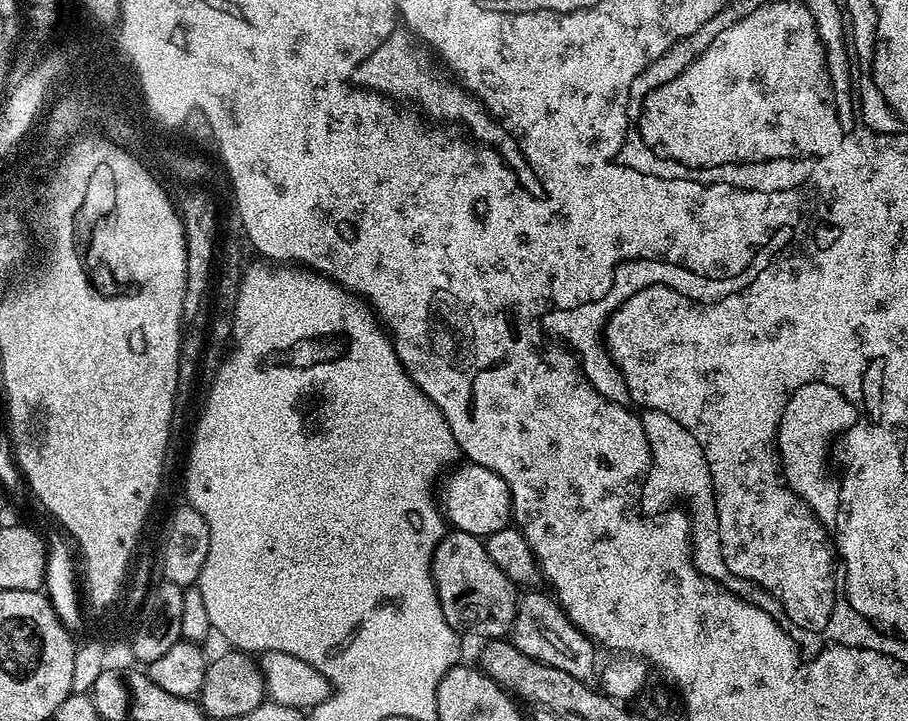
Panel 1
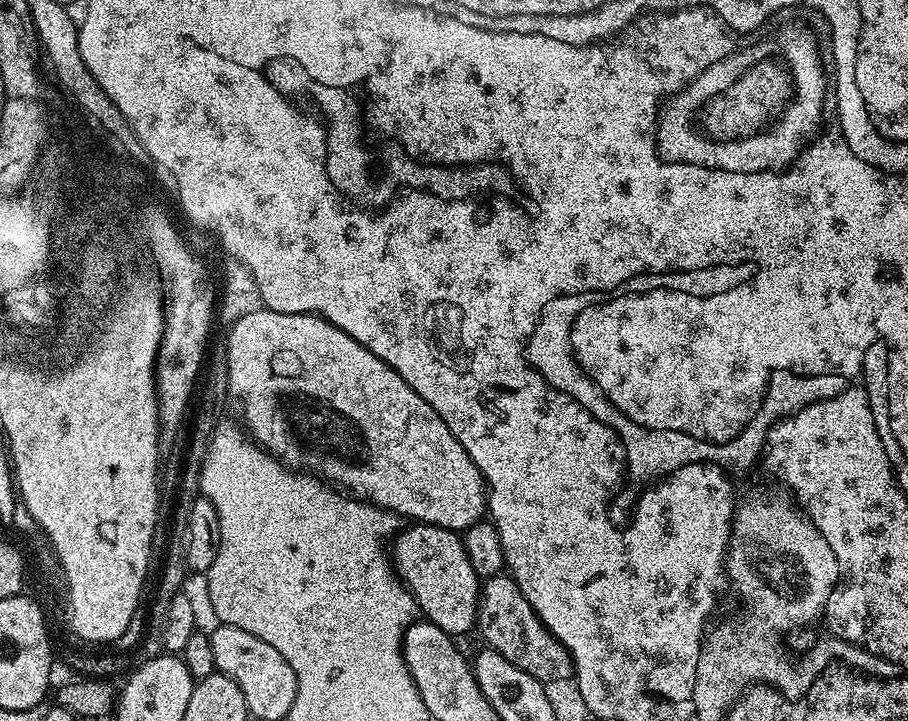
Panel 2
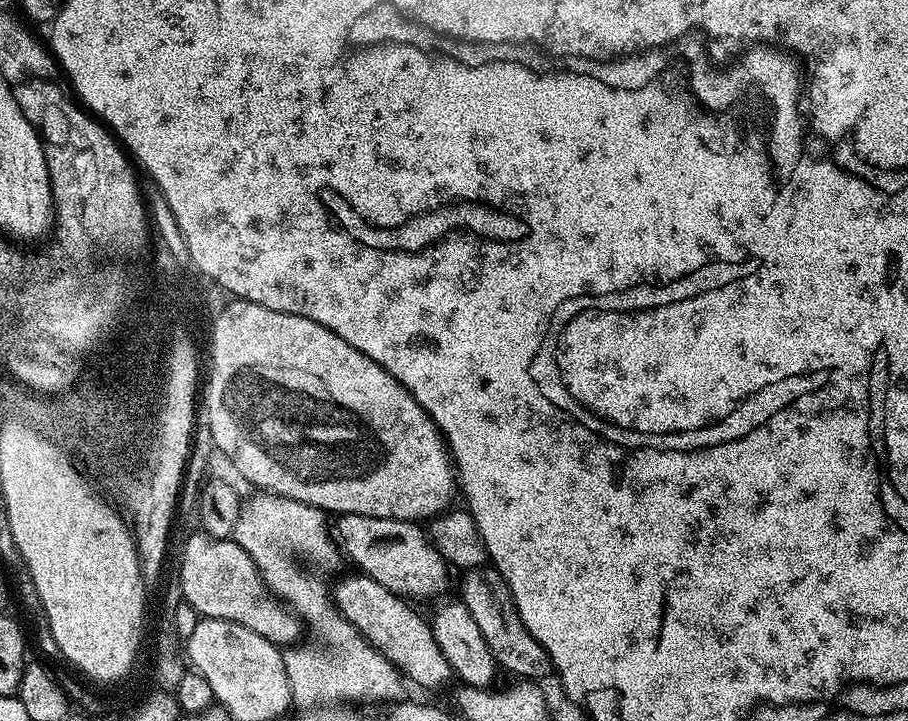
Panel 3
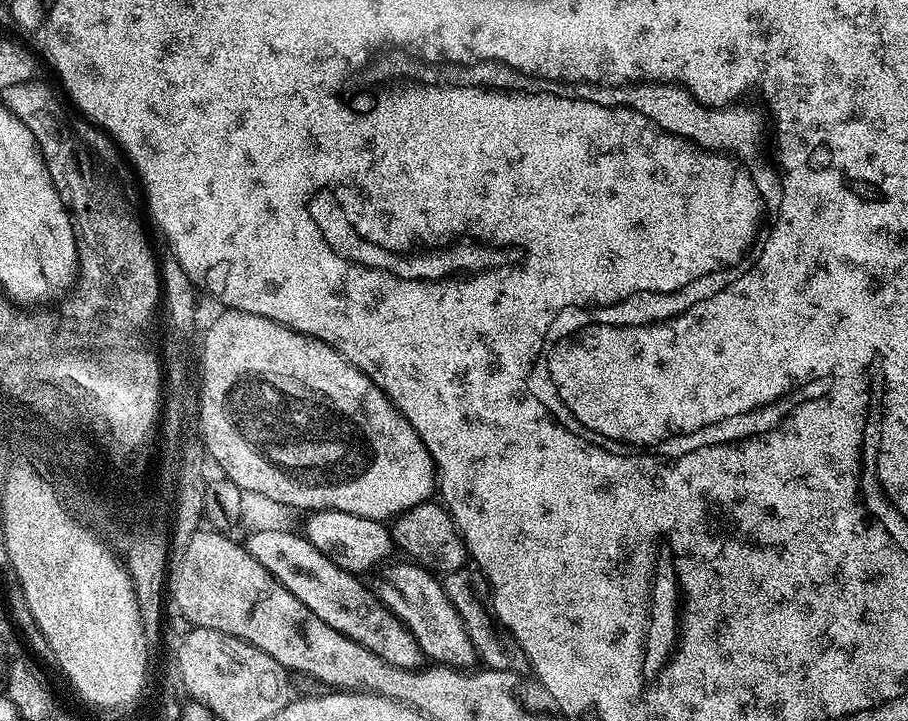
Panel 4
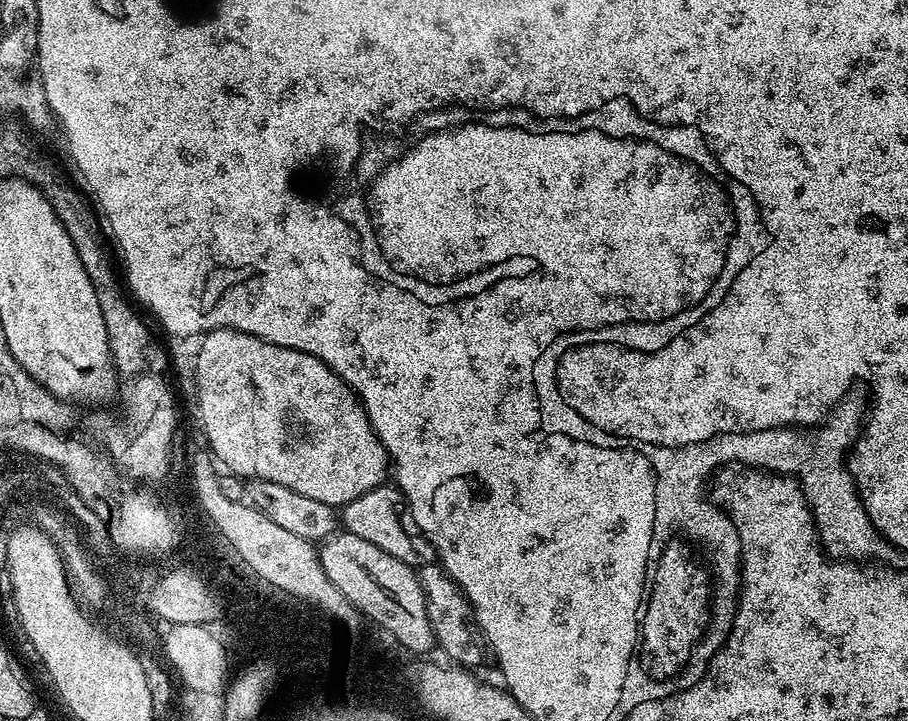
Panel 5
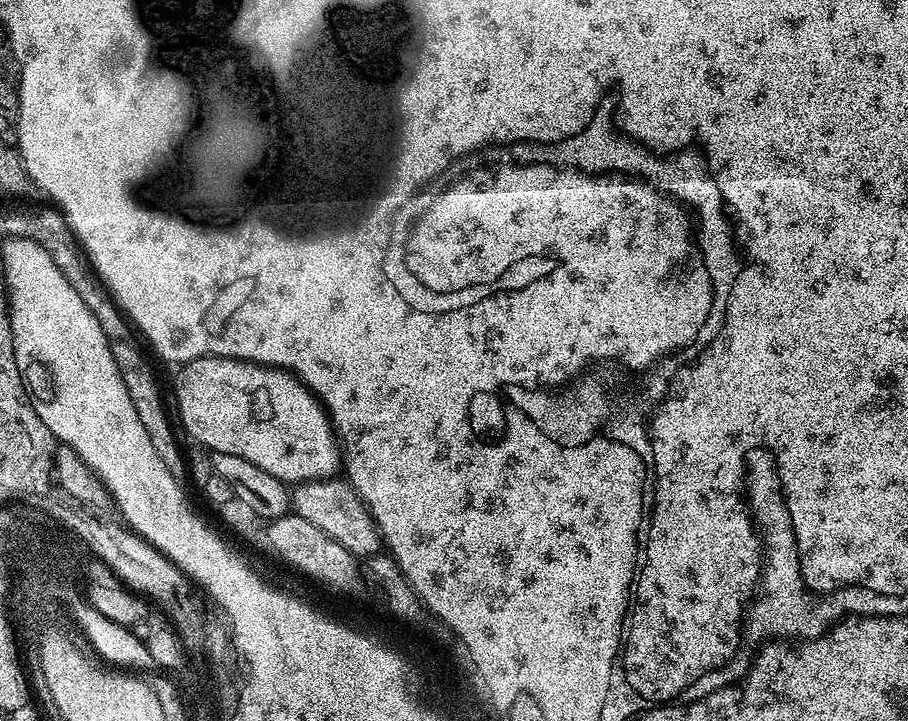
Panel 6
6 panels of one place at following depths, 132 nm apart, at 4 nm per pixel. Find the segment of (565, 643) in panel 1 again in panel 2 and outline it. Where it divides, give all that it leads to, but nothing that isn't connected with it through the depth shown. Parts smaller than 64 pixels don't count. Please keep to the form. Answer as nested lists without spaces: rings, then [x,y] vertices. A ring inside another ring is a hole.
[[[511,575],[489,576],[483,581],[476,624],[487,647],[502,654],[502,658],[518,666],[518,670],[526,670],[526,674],[534,674],[534,678],[538,678],[546,686],[552,686],[559,680],[573,679],[572,659],[566,646],[562,646],[562,642],[558,642],[558,638],[554,638],[550,630],[546,630],[538,614],[534,614],[534,606],[526,602],[526,594],[518,590]]]

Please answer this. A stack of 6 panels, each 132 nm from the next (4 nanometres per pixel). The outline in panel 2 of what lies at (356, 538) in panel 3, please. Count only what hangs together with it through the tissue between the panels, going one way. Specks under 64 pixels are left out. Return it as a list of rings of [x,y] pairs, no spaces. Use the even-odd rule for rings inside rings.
[[[416,522],[408,527],[405,527],[391,541],[390,559],[392,567],[396,570],[396,575],[407,586],[408,593],[416,600],[417,609],[430,623],[438,626],[453,638],[459,638],[463,632],[468,632],[471,628],[473,631],[476,624],[476,612],[480,608],[482,577],[474,570],[474,566],[470,566],[470,558],[466,554],[463,535],[437,524]]]

